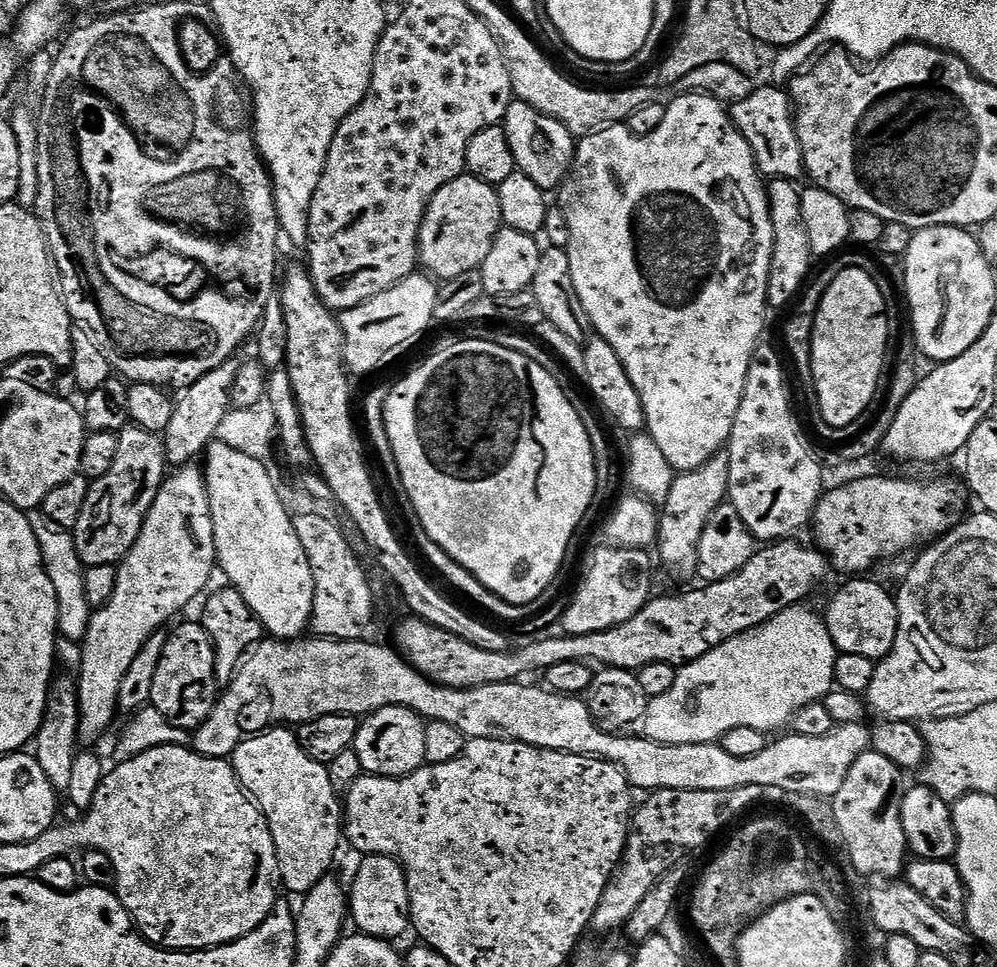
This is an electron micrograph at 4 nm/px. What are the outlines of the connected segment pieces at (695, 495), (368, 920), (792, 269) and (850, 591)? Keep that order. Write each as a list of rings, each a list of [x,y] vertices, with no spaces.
[[[722,450],[710,462],[698,466],[698,470],[690,470],[676,474],[670,492],[662,503],[658,515],[660,518],[660,534],[658,564],[665,568],[676,580],[693,579],[698,566],[698,542],[702,539],[702,530],[706,530],[706,522],[710,522],[710,514],[718,510],[718,506],[728,499],[728,483],[730,482],[730,462],[727,451]]]
[[[364,856],[361,859],[361,864],[356,868],[356,877],[352,880],[352,888],[350,884],[350,920],[357,924],[359,931],[365,936],[377,936],[379,940],[386,940],[389,942],[395,941],[395,936],[400,936],[404,931],[409,931],[410,917],[408,914],[408,883],[404,877],[404,869],[401,868],[400,863],[397,860],[391,860],[388,856]]]
[[[772,180],[767,185],[770,222],[774,226],[774,250],[768,275],[768,302],[773,309],[786,307],[799,294],[814,263],[810,238],[806,234],[806,222],[802,222],[801,189],[796,187],[790,180]]]
[[[852,578],[832,596],[828,612],[823,613],[830,638],[840,652],[866,654],[866,658],[877,662],[884,659],[894,646],[898,634],[898,610],[893,593],[868,578]]]

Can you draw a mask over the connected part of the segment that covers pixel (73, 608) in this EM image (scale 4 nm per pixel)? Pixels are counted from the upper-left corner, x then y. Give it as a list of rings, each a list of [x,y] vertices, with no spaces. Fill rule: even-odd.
[[[32,510],[27,513],[30,530],[34,530],[34,538],[38,538],[38,546],[42,550],[42,562],[50,583],[54,586],[58,598],[57,633],[68,640],[83,641],[86,630],[92,621],[93,608],[86,602],[84,570],[86,565],[80,560],[75,535],[69,529],[60,528],[50,518],[46,518],[43,510]]]

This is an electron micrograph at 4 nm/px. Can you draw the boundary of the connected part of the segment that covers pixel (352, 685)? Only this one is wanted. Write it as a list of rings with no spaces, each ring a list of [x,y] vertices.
[[[275,638],[261,639],[260,643],[247,653],[246,659],[241,663],[240,667],[236,669],[236,674],[232,677],[230,686],[219,693],[214,710],[210,714],[210,718],[206,718],[206,722],[202,722],[202,726],[195,729],[194,750],[199,756],[209,756],[215,760],[222,760],[231,757],[232,753],[236,751],[236,747],[238,747],[245,738],[257,735],[269,728],[275,728],[280,725],[299,726],[306,722],[310,722],[311,720],[322,718],[323,716],[354,716],[363,718],[370,712],[377,712],[380,708],[408,708],[411,712],[417,712],[425,721],[441,720],[442,722],[450,722],[450,726],[458,726],[458,730],[462,730],[464,737],[473,740],[513,740],[519,744],[529,744],[535,748],[558,750],[559,752],[569,752],[570,754],[578,754],[579,756],[594,756],[601,760],[608,760],[611,764],[618,765],[618,767],[624,771],[624,776],[628,779],[628,783],[633,789],[639,790],[639,788],[645,788],[645,793],[648,794],[657,792],[663,788],[666,790],[738,790],[742,786],[778,786],[779,789],[794,791],[802,795],[831,798],[838,794],[838,790],[842,790],[842,782],[846,782],[846,774],[850,774],[850,766],[854,766],[854,762],[858,762],[858,758],[861,754],[869,751],[870,748],[870,728],[867,728],[865,725],[866,723],[864,722],[837,724],[832,727],[830,734],[821,734],[819,738],[806,738],[805,736],[797,736],[795,734],[787,734],[788,736],[781,735],[779,738],[776,738],[781,738],[781,740],[773,739],[768,747],[762,750],[762,754],[754,754],[754,758],[733,758],[731,754],[726,754],[726,750],[722,750],[722,746],[719,742],[715,744],[659,744],[658,742],[648,739],[648,737],[643,734],[628,736],[632,734],[613,734],[611,732],[604,732],[596,725],[596,719],[590,714],[587,703],[585,703],[583,699],[575,696],[561,696],[560,693],[551,691],[544,686],[539,686],[540,688],[531,688],[530,685],[524,684],[528,682],[495,684],[494,686],[478,686],[477,688],[444,688],[440,684],[435,684],[433,680],[426,679],[418,670],[411,668],[396,651],[395,647],[388,646],[388,648],[386,648],[382,644],[368,643],[369,641],[367,639],[326,640],[323,638],[301,638],[291,641],[291,643]]]

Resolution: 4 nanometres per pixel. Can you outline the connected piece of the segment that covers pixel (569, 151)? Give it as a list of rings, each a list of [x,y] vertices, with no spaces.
[[[513,99],[512,105],[508,107],[502,127],[510,142],[510,150],[514,150],[517,169],[525,172],[539,188],[559,189],[564,183],[564,177],[572,169],[572,160],[576,157],[577,137],[572,136],[562,122],[539,113],[517,99]]]

